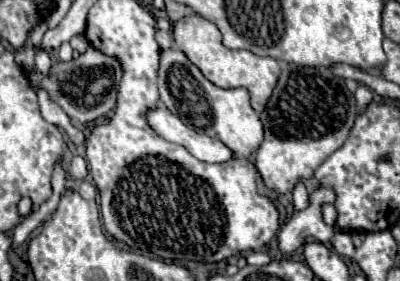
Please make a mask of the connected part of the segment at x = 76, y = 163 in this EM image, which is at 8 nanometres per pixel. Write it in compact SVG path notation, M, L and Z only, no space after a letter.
M74 156L72 162L70 162L70 168L68 168L68 174L70 174L72 180L84 180L86 174L88 174L86 160L82 156Z

